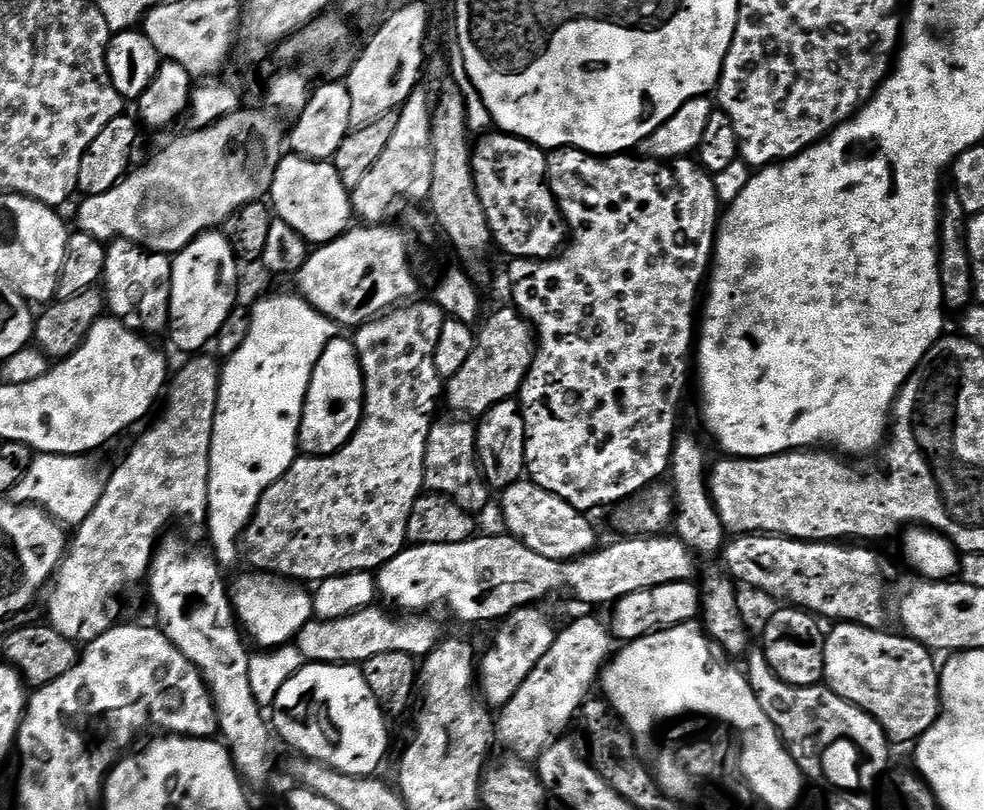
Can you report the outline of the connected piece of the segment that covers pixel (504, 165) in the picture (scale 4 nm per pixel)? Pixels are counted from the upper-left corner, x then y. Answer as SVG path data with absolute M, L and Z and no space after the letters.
M492 130L489 136L475 141L472 151L472 174L478 192L478 202L486 214L486 222L492 231L493 245L517 260L551 260L566 243L566 225L560 205L556 203L552 187L548 184L548 157L545 149L531 144L507 132Z

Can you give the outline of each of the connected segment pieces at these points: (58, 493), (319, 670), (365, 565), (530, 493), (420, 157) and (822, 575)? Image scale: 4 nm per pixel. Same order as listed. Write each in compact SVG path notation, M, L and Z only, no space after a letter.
M37 455L30 470L26 470L26 478L14 486L10 498L15 504L34 504L44 509L65 526L79 526L90 510L98 506L98 498L104 493L105 477L99 476L86 461L84 456Z
M305 663L278 690L270 707L270 724L275 735L277 732L294 751L300 752L296 754L351 776L375 777L379 773L380 763L388 752L387 722L384 709L374 698L374 690L366 686L363 667L354 664Z
M405 302L387 312L383 316L377 316L374 320L367 320L361 324L354 332L354 343L356 353L360 359L360 369L364 375L364 413L360 419L360 425L356 428L356 433L352 435L345 444L334 454L329 456L309 456L301 455L262 494L250 522L246 526L243 536L240 537L240 551L243 563L248 563L249 569L257 572L270 572L274 576L283 576L285 580L295 580L297 582L319 582L326 578L334 578L342 574L351 572L371 572L375 573L383 564L390 562L399 552L404 551L408 535L406 534L406 522L410 518L410 510L414 502L425 491L424 487L424 463L426 462L426 442L432 429L436 416L436 403L442 400L442 377L434 366L434 346L438 346L438 334L442 334L446 315L436 303L416 304L417 302Z
M532 481L512 483L499 496L507 533L529 546L536 554L552 561L573 560L587 555L597 547L596 532L589 521L591 519L564 499L542 490Z
M423 90L412 93L412 97L404 103L395 113L396 125L394 135L390 142L386 142L386 150L382 150L382 155L374 166L370 166L370 171L362 177L362 182L358 182L356 188L351 189L352 210L357 221L368 226L384 226L396 212L399 204L416 204L427 201L430 194L430 181L434 178L434 164L432 162L432 104L430 96Z
M740 534L740 535L737 535L735 538L729 539L727 543L725 543L722 549L722 557L724 556L724 564L726 567L728 567L728 569L726 569L727 575L731 577L733 581L739 582L741 585L743 585L742 583L749 584L750 587L757 588L758 591L765 592L766 595L773 596L774 599L780 600L776 602L783 602L785 605L788 605L788 606L799 606L815 614L817 617L823 618L825 621L827 621L826 619L828 619L828 620L832 620L831 622L843 622L845 624L860 624L862 625L863 628L874 628L877 630L883 629L885 627L885 624L884 624L884 568L882 565L880 565L879 558L876 557L875 554L872 553L870 549L868 549L871 547L868 547L868 546L852 546L856 548L844 548L844 547L848 547L848 546L845 546L843 543L840 543L840 542L805 542L803 540L791 540L788 536L766 536L763 534Z

